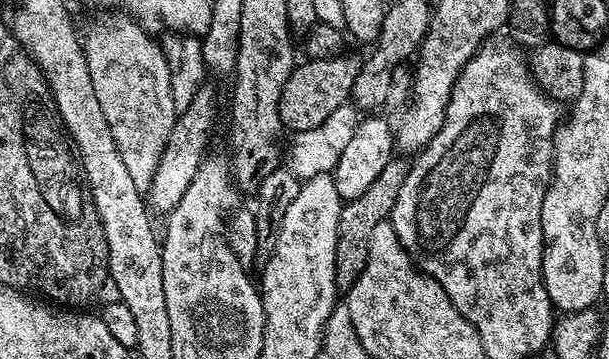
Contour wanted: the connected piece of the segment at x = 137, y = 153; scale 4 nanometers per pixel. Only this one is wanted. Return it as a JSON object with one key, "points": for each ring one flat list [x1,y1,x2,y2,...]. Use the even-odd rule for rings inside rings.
{"points":[[121,23,117,28,101,28,89,38,82,39,83,55,89,68,90,84,97,97,97,104,108,120,114,143,129,176,135,186,145,188,150,185,161,152,175,126,178,110,173,104,170,67,162,47,153,42,141,29,133,24]]}

